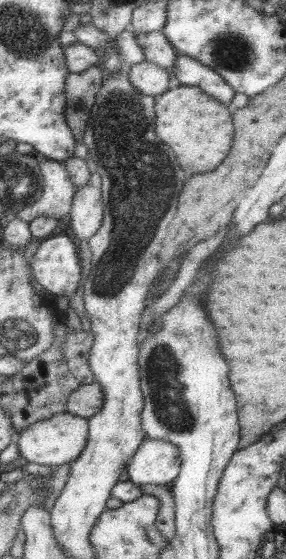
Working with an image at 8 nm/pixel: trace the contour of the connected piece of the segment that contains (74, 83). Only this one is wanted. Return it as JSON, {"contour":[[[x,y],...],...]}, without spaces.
{"contour":[[[91,66],[81,73],[69,73],[64,81],[65,108],[63,118],[77,143],[83,143],[83,132],[97,90],[104,82],[105,72]]]}

